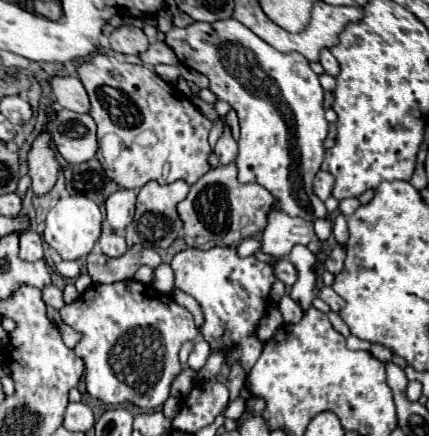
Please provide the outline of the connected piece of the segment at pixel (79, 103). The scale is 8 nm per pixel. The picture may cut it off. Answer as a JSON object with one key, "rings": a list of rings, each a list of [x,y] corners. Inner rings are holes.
{"rings":[[[52,77],[50,85],[52,85],[52,91],[56,95],[58,105],[62,105],[64,109],[70,109],[76,113],[90,111],[88,93],[78,77]]]}

